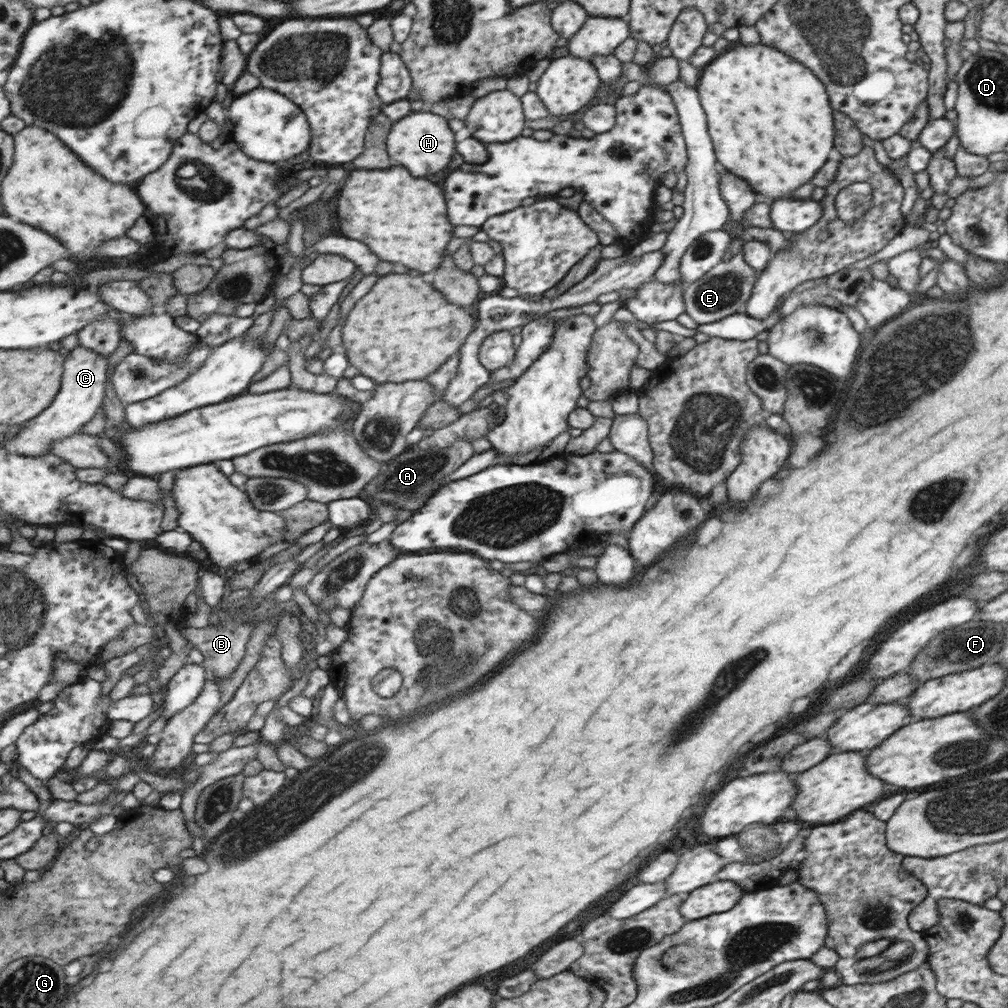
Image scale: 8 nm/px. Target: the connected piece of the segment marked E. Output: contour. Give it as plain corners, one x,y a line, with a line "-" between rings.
741,252
735,254
727,262
719,261
711,270
707,270
701,278
684,285
684,312
697,325
709,324
731,314
743,314
745,303
759,272
745,264

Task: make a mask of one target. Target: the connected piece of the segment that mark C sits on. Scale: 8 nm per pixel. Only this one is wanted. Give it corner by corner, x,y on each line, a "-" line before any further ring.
80,344
70,351
64,367
63,384
51,406
33,419
31,424
23,426
23,429
11,439
15,445
15,454
34,458
52,454
51,444
82,432
85,426
93,420
93,416
97,416
97,412
104,406
110,374
109,360
105,354
99,354

